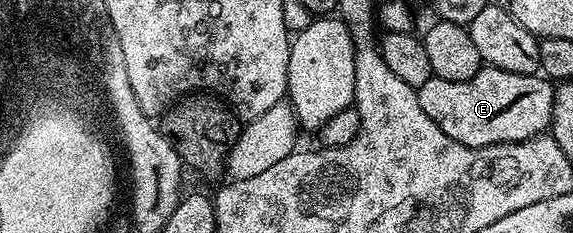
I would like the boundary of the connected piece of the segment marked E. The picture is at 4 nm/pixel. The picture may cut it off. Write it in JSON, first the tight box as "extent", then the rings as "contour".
{"extent":[417,66,555,148],"contour":[[[483,66],[476,76],[465,82],[449,82],[445,78],[432,76],[431,80],[425,82],[425,86],[421,86],[417,91],[421,110],[425,110],[425,114],[429,114],[429,118],[433,118],[433,122],[437,122],[437,126],[441,126],[441,130],[449,134],[449,138],[453,138],[453,142],[461,142],[470,148],[494,144],[516,144],[534,136],[544,135],[551,126],[555,84],[542,74],[534,76],[509,74],[509,70]]]}

